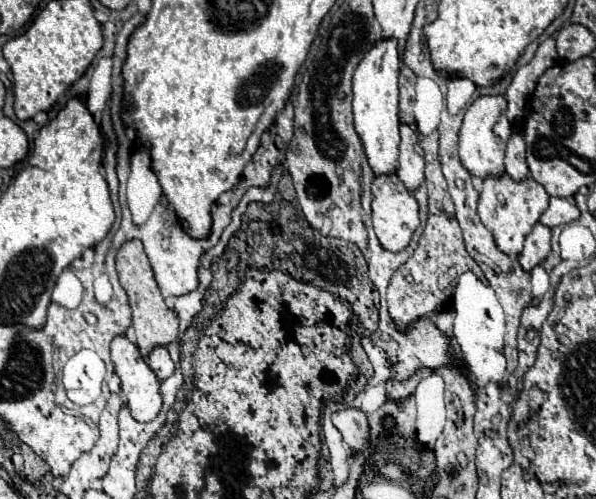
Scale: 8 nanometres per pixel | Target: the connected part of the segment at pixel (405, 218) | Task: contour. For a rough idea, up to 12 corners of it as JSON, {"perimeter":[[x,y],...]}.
{"perimeter":[[395,173],[375,175],[373,227],[403,251],[419,227],[413,193]]}

